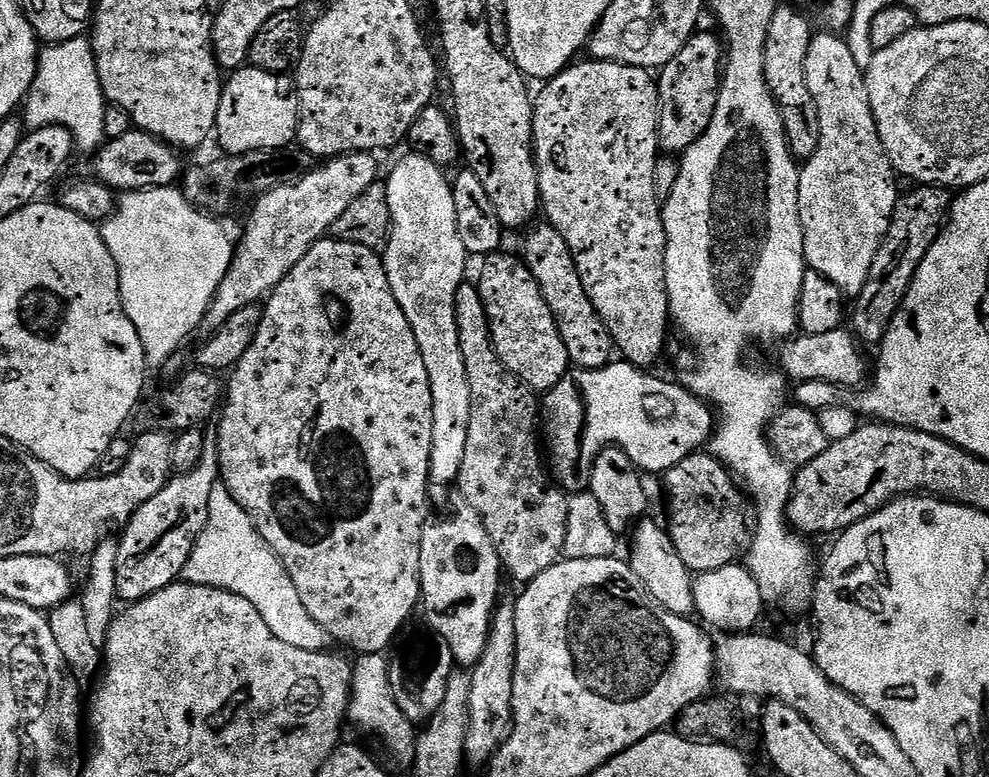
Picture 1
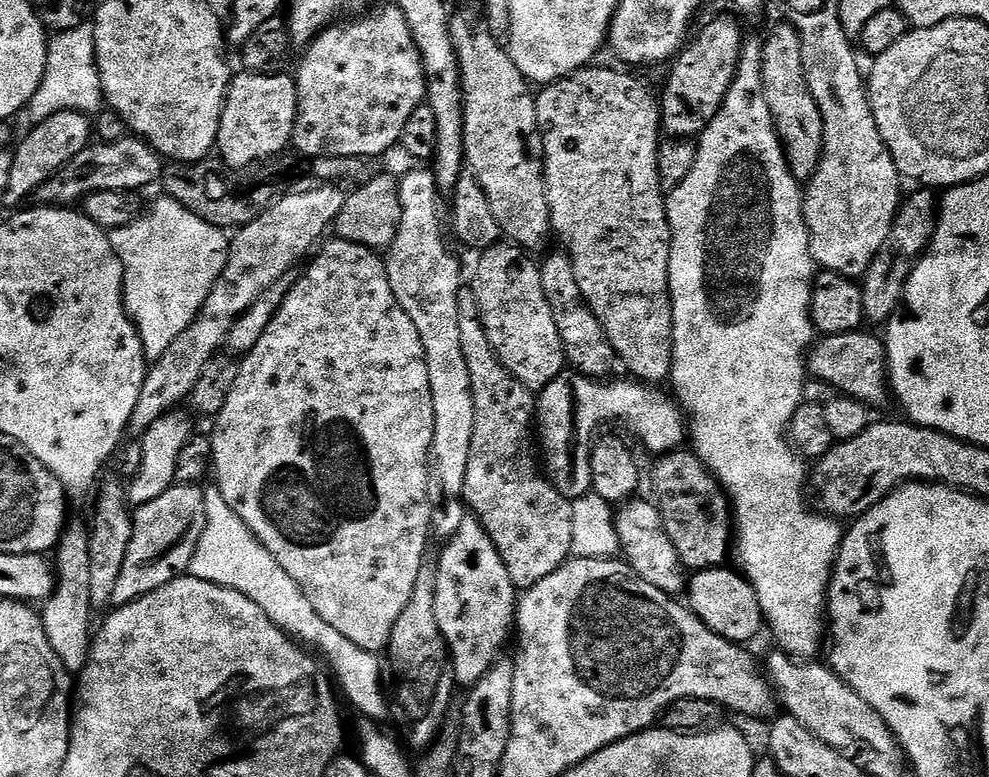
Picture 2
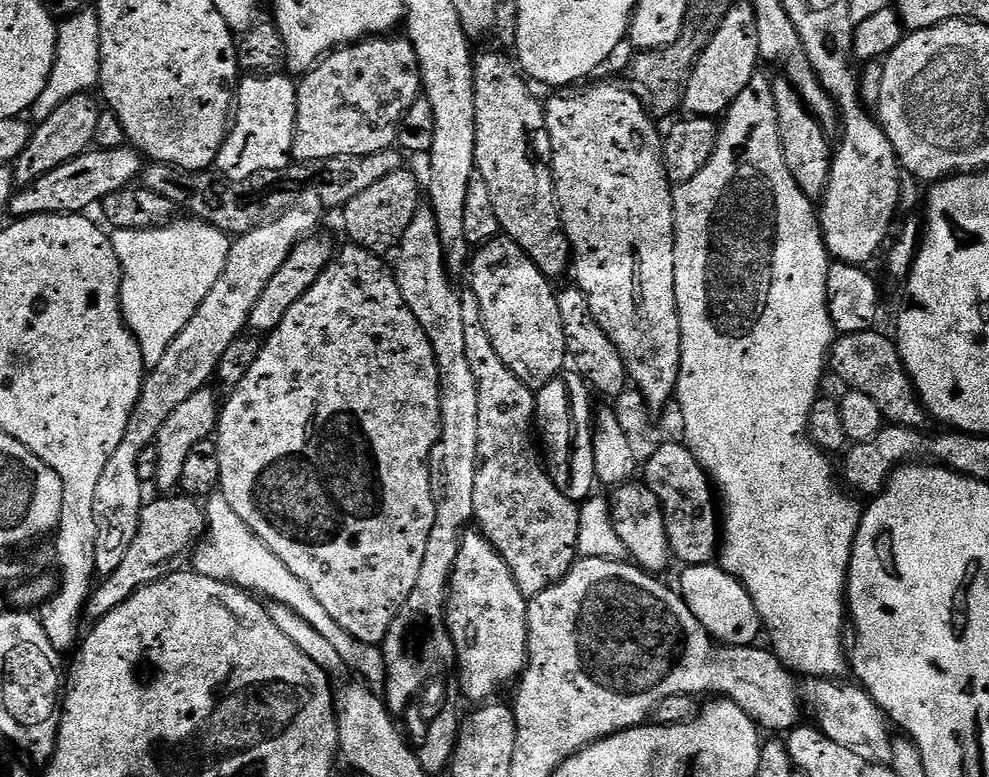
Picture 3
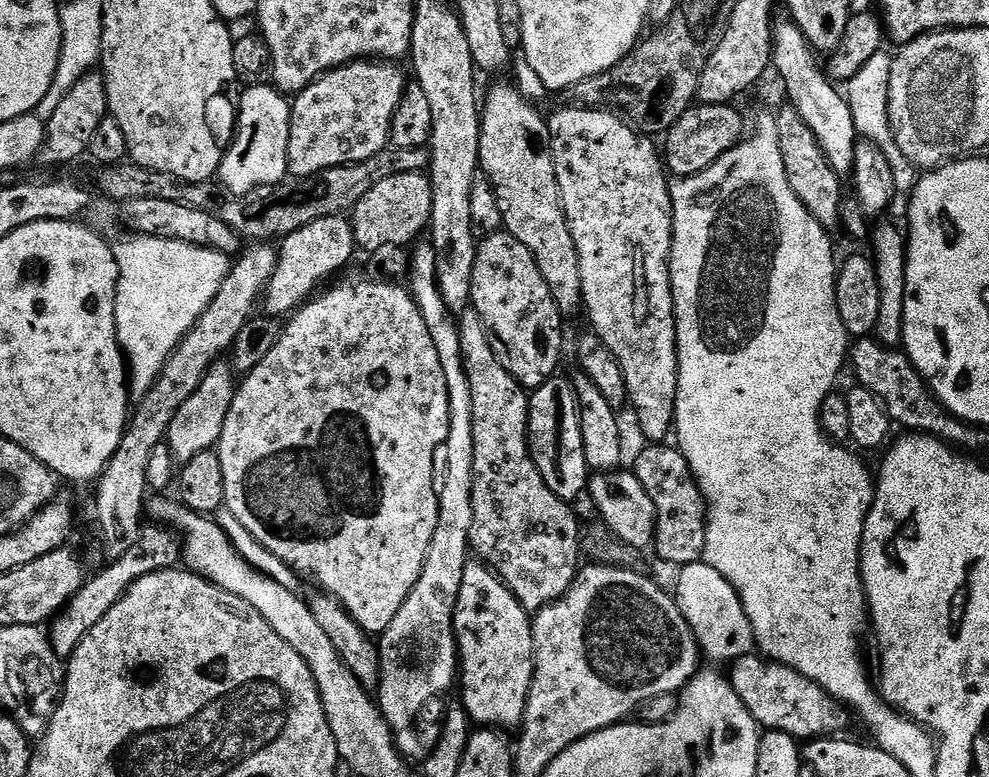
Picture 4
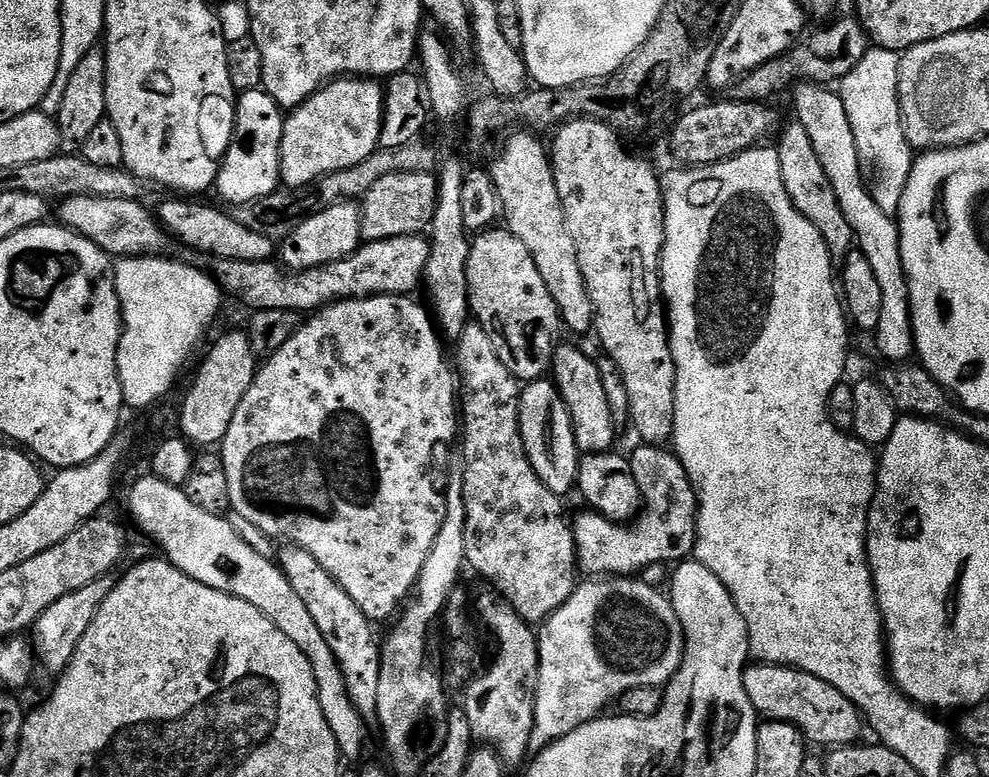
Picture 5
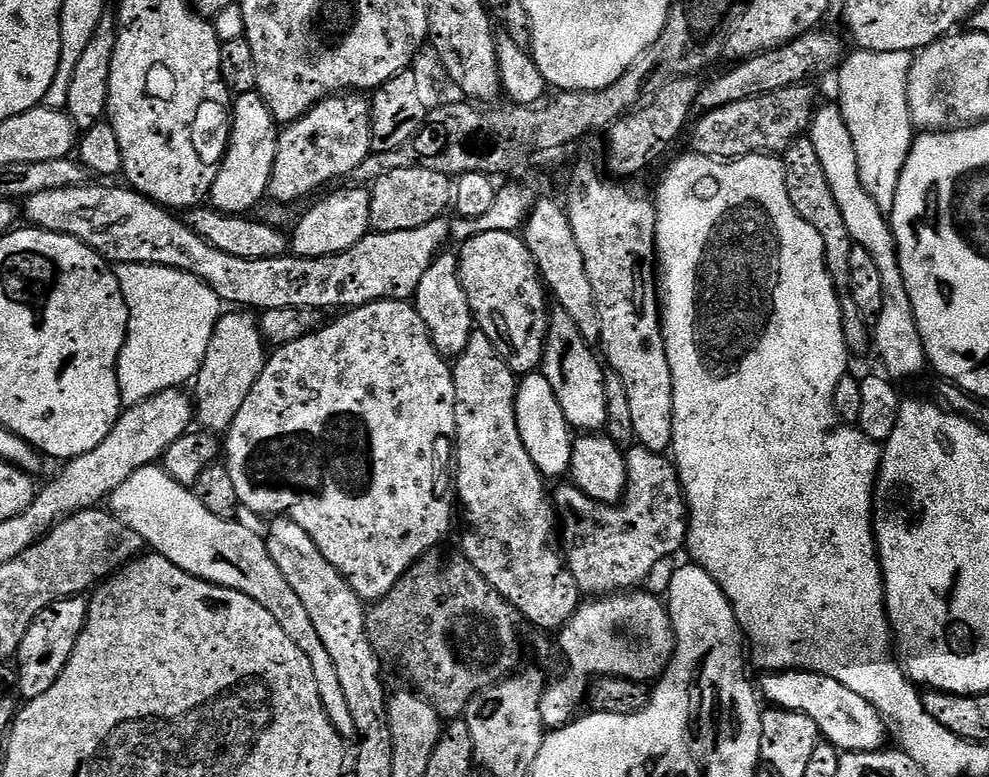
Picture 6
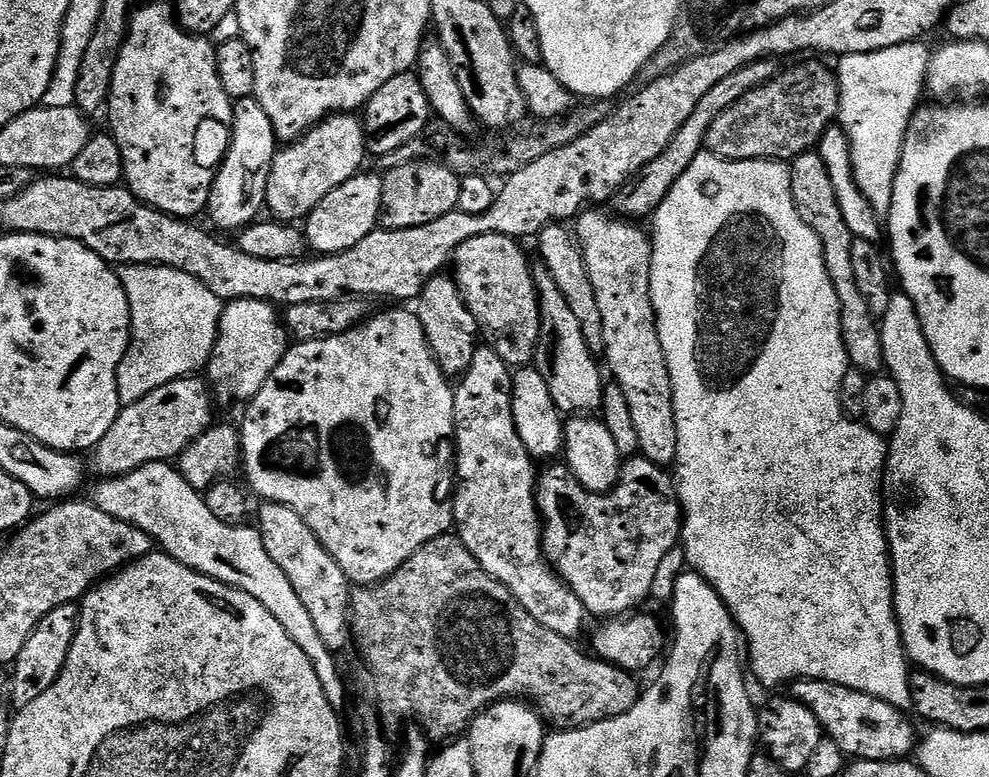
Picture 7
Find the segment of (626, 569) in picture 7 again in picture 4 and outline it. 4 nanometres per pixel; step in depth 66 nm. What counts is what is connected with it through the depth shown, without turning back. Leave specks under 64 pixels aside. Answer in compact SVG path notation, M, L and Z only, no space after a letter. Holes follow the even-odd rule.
M652 442L636 456L634 471L638 482L650 494L650 498L656 507L656 527L654 539L654 552L657 552L668 564L683 566L685 564L697 563L704 555L704 539L706 538L706 505L700 487L696 484L694 474L686 462L686 458L680 453L679 447L671 446L664 442Z

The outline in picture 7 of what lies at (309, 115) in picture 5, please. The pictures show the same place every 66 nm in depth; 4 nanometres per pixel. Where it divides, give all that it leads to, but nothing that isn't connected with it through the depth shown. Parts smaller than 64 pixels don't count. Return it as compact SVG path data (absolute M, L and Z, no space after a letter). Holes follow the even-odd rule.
M337 114L327 116L313 126L305 136L301 136L299 140L289 143L277 151L272 160L270 174L266 182L264 203L267 211L281 222L303 221L314 210L314 206L318 206L318 202L322 202L322 198L326 198L326 194L330 194L330 190L342 186L342 182L350 182L350 178L358 175L363 169L360 167L364 164L364 156L367 157L368 155L369 151L364 137L364 122L359 115Z

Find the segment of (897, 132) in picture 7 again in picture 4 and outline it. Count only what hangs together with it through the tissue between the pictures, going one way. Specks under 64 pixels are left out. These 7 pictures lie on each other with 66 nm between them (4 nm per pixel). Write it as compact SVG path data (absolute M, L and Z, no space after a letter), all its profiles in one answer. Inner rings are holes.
M881 50L854 74L854 78L847 81L846 99L850 106L850 114L854 114L854 126L857 137L863 138L867 143L874 144L884 152L890 166L892 167L893 182L896 188L892 191L892 200L888 203L888 212L891 215L907 217L908 207L912 201L912 189L916 186L918 179L917 169L912 167L910 161L898 150L896 140L892 137L892 127L888 118L888 90L890 88L890 66L892 56L887 51Z

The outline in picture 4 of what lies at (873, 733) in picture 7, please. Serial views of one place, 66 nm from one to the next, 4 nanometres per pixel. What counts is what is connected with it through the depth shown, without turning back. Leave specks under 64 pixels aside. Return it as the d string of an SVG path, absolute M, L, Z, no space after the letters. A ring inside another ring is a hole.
M749 654L731 665L730 679L732 689L738 698L742 698L746 710L750 710L761 729L785 732L800 742L811 742L825 734L835 733L832 731L836 728L837 701L822 686L798 674L798 670L759 654Z

